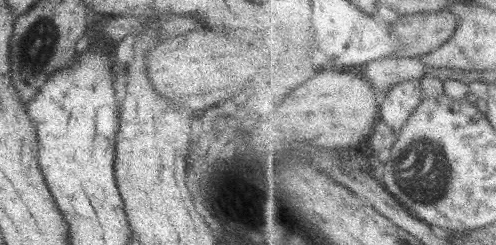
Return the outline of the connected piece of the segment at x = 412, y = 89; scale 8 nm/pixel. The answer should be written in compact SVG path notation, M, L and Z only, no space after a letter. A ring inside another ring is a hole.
M421 78L402 82L383 96L381 119L401 132L424 99Z

